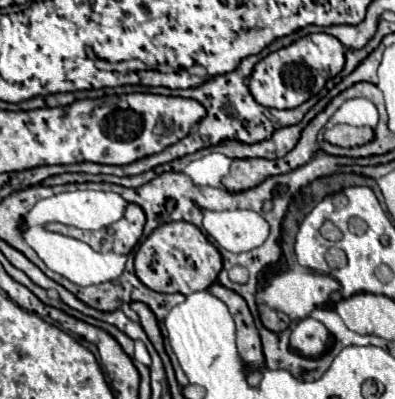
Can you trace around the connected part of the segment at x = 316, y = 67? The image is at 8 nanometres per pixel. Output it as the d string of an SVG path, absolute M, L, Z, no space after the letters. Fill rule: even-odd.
M310 33L300 37L298 41L272 51L258 65L254 65L254 73L250 75L250 93L252 97L264 105L274 109L292 109L316 95L324 83L334 77L344 67L344 45L328 35L328 33Z

